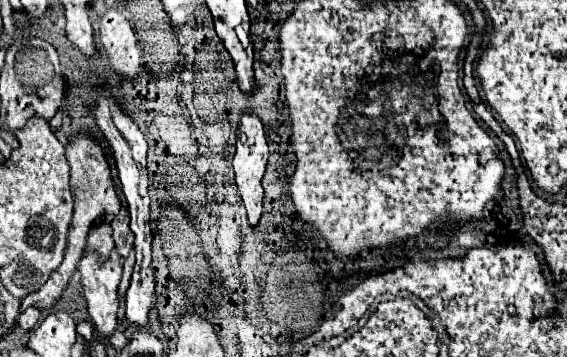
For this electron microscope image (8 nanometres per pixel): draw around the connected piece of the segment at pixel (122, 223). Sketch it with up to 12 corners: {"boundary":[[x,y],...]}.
{"boundary":[[129,216],[111,222],[115,248],[121,256],[133,250]]}

